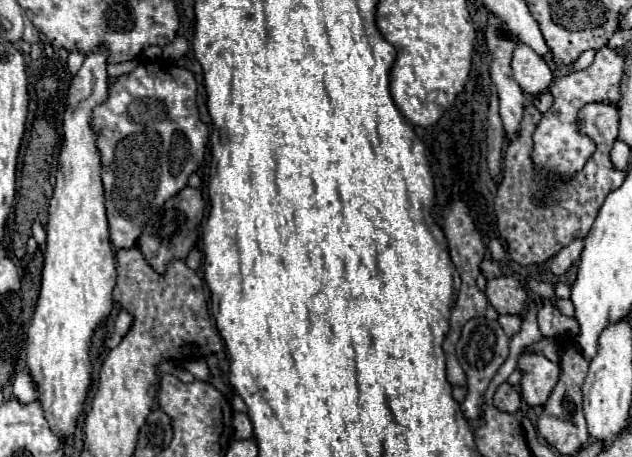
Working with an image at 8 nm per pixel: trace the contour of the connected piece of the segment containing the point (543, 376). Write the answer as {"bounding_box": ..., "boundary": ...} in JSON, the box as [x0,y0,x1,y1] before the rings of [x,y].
{"bounding_box":[518,353,560,407],"boundary":[[[522,353],[518,365],[522,371],[522,399],[530,407],[544,405],[560,377],[558,363],[548,361],[544,355]]]}

